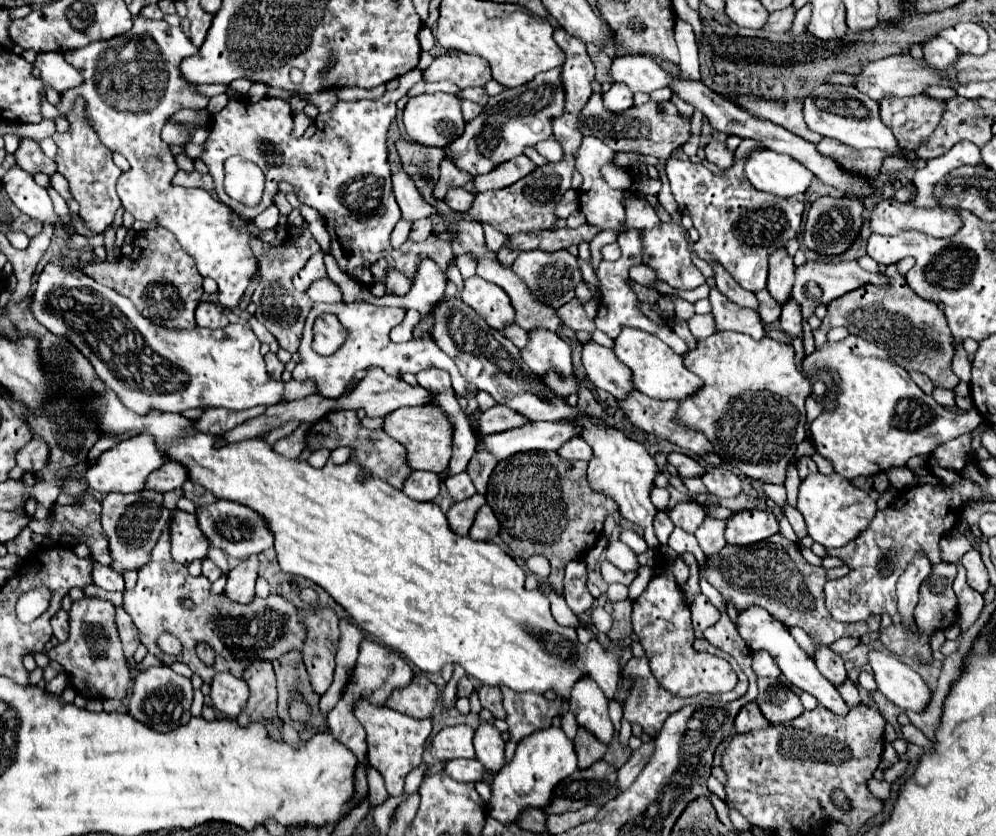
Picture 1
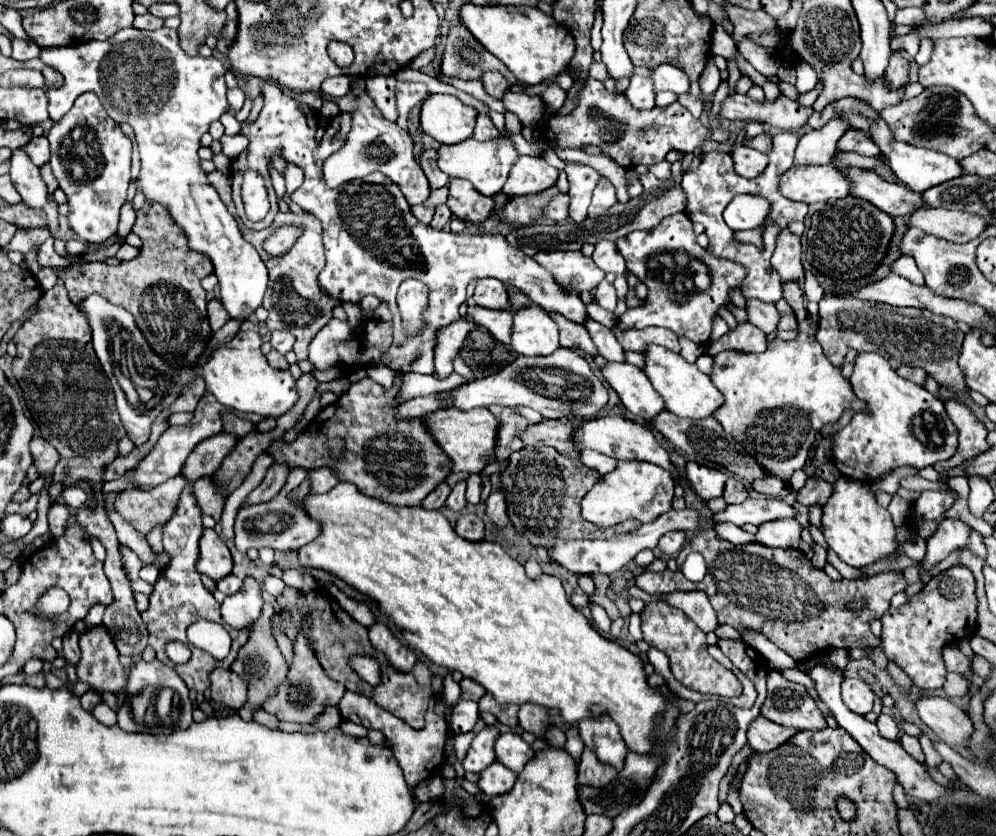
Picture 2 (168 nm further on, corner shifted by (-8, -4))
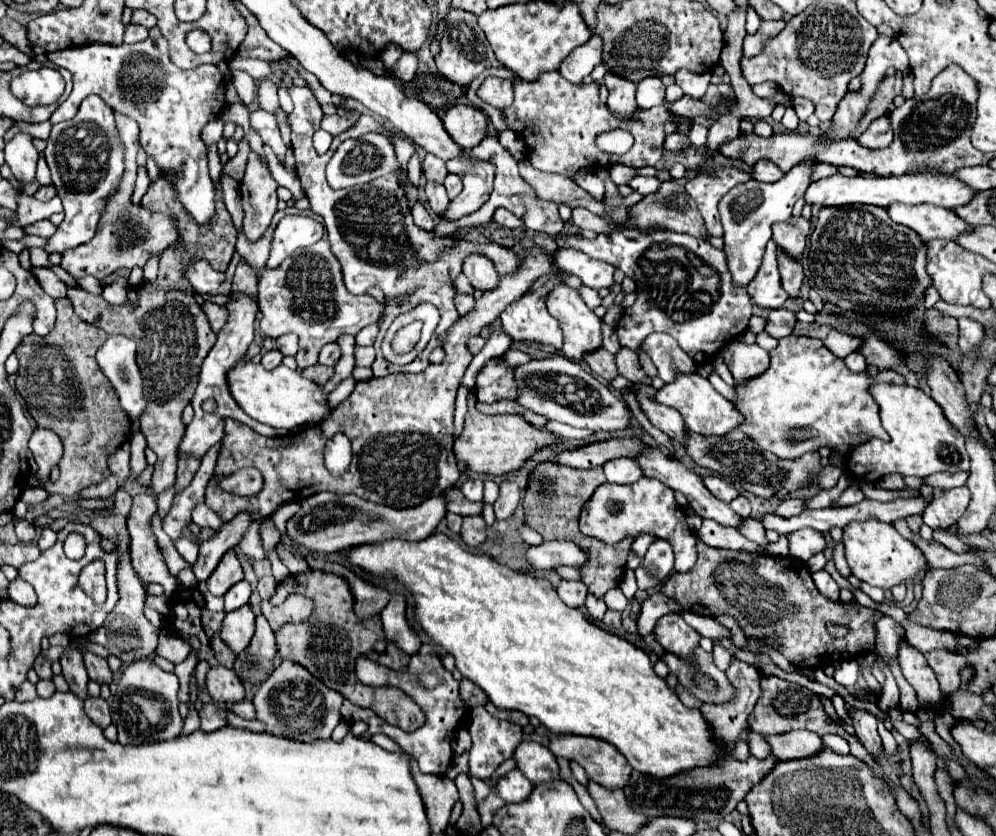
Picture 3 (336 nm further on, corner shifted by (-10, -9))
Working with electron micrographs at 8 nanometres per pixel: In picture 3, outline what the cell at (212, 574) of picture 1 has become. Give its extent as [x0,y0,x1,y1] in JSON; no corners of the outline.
[224,580,250,610]

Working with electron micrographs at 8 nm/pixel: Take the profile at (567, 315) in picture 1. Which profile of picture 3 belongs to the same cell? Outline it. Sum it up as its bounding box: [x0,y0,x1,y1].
[614,348,650,384]

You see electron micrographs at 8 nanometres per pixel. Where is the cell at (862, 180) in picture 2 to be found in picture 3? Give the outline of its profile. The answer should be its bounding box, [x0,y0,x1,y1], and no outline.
[886,202,972,242]

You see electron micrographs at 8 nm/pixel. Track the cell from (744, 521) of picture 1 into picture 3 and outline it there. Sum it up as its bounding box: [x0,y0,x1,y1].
[788,528,826,562]

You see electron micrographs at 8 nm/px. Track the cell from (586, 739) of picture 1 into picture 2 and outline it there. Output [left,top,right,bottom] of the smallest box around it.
[578,749,618,787]

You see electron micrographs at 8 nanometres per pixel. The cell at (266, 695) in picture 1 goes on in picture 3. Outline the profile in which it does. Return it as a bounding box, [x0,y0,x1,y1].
[234,616,278,680]

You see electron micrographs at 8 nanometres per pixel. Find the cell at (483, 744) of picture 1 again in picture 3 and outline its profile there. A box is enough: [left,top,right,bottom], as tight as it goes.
[514,742,560,784]

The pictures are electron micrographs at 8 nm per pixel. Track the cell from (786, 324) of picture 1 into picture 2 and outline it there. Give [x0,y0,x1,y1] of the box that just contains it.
[782,281,806,321]

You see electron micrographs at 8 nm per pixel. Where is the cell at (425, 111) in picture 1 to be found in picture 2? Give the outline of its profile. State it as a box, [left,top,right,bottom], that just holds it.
[420,95,476,145]

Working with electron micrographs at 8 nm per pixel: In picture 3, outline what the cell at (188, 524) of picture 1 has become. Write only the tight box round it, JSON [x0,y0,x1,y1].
[206,550,244,596]

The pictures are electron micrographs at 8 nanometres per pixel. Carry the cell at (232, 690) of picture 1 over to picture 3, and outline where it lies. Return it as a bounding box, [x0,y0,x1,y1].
[206,666,246,704]

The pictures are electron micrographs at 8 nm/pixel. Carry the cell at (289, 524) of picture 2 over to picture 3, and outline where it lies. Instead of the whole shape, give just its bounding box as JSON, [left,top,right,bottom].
[286,492,446,554]

